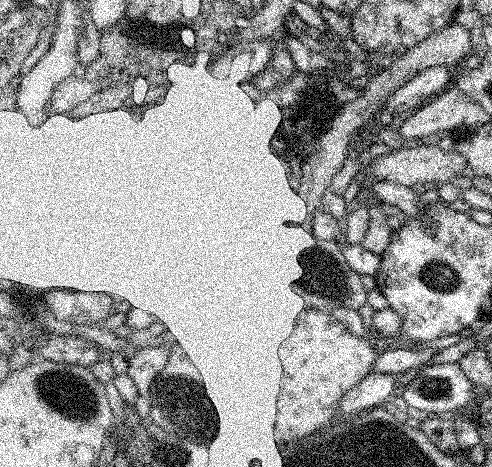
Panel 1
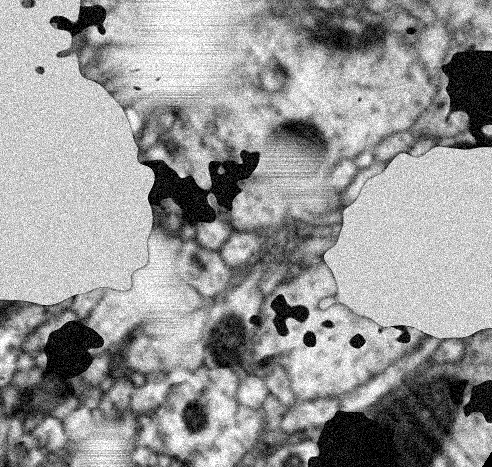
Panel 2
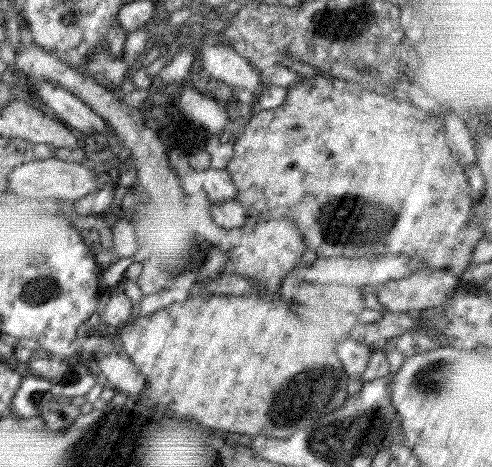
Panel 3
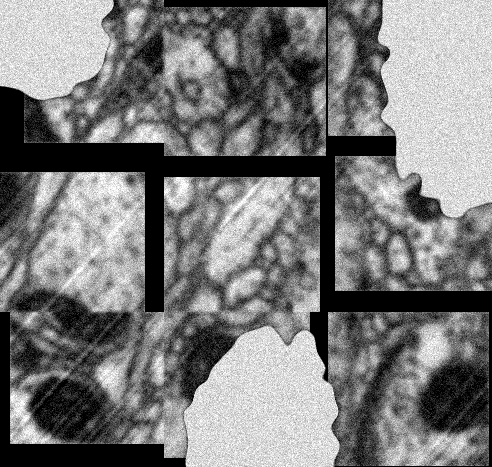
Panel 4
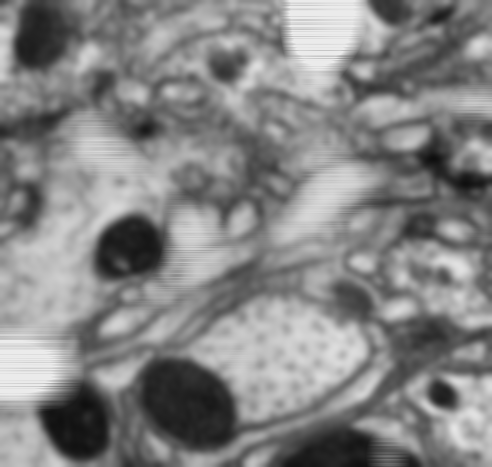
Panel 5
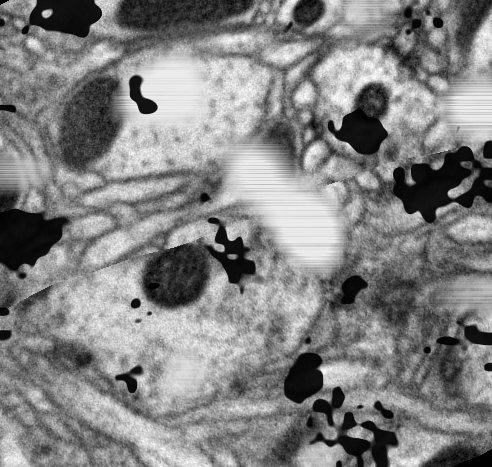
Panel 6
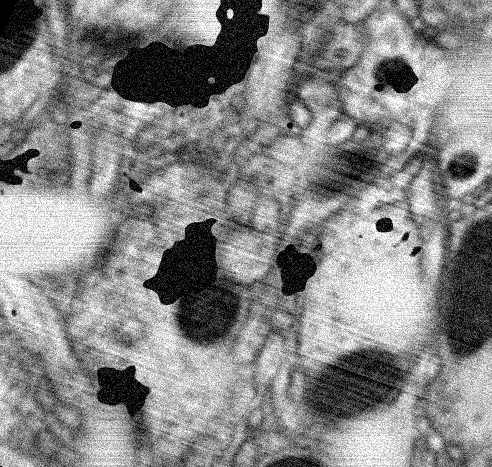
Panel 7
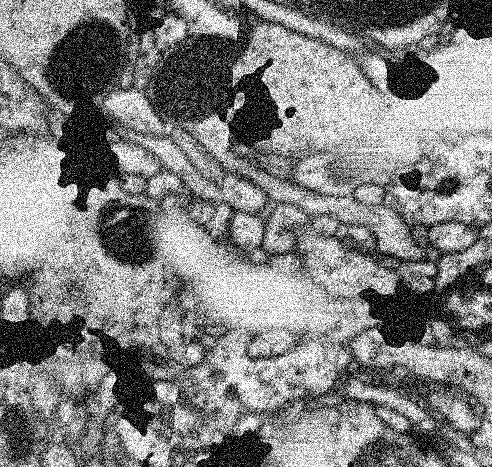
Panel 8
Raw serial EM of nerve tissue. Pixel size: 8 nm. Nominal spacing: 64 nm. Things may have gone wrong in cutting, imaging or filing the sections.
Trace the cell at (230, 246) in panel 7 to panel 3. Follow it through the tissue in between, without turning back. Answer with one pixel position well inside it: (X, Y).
(242, 365)

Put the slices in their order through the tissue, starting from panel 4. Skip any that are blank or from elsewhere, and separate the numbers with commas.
4, 5, 8, 2, 7, 6, 1, 3

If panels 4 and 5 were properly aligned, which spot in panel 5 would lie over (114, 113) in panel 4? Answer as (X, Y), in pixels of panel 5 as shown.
(382, 377)

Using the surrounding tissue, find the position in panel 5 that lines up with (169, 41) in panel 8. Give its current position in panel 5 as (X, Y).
(154, 439)

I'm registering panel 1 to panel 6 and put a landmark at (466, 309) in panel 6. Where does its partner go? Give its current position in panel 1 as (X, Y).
(375, 58)

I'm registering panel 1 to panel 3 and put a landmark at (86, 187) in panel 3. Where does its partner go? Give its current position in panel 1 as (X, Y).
(396, 173)

